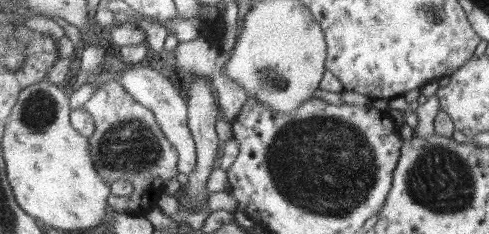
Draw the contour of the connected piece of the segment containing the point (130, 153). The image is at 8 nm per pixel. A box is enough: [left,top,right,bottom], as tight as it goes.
[83,80,180,214]

